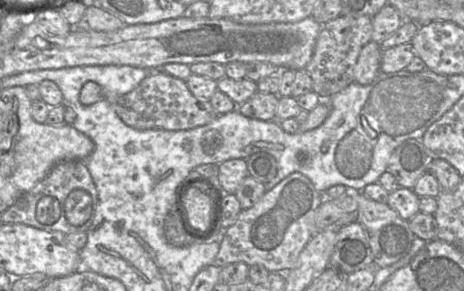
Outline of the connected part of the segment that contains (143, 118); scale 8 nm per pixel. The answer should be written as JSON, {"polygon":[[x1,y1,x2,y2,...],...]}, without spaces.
{"polygon":[[162,70,151,72,134,90,116,99,113,103,113,108,126,125,137,130,188,130,206,125,219,116,209,100,199,99,191,93,186,81,173,77]]}

